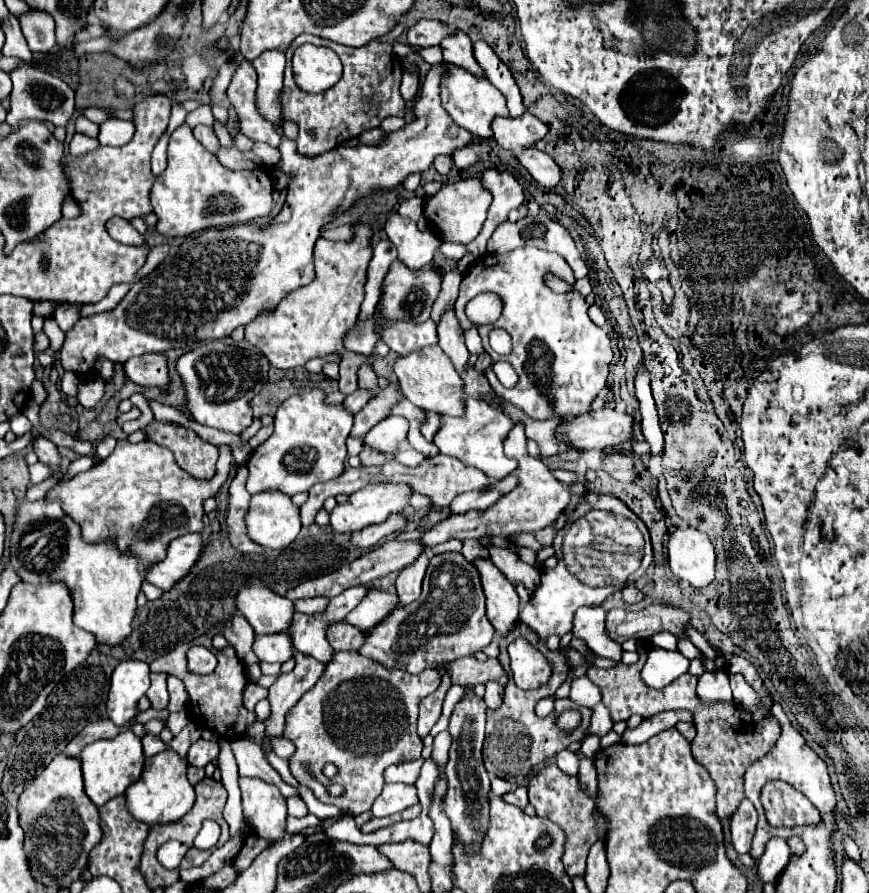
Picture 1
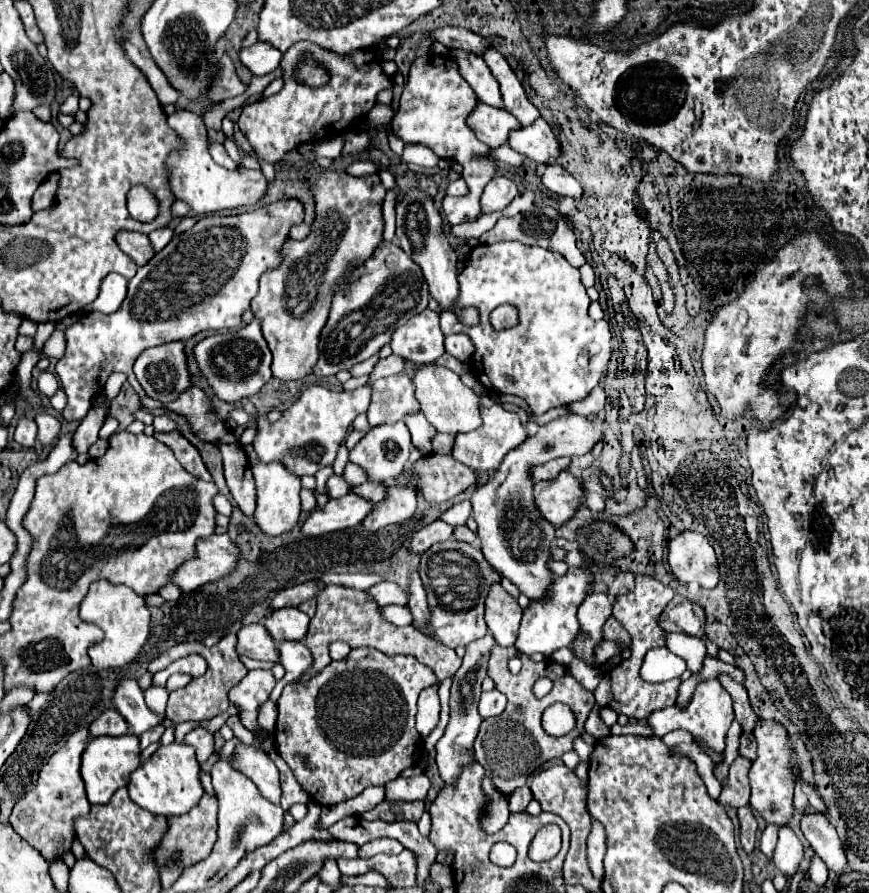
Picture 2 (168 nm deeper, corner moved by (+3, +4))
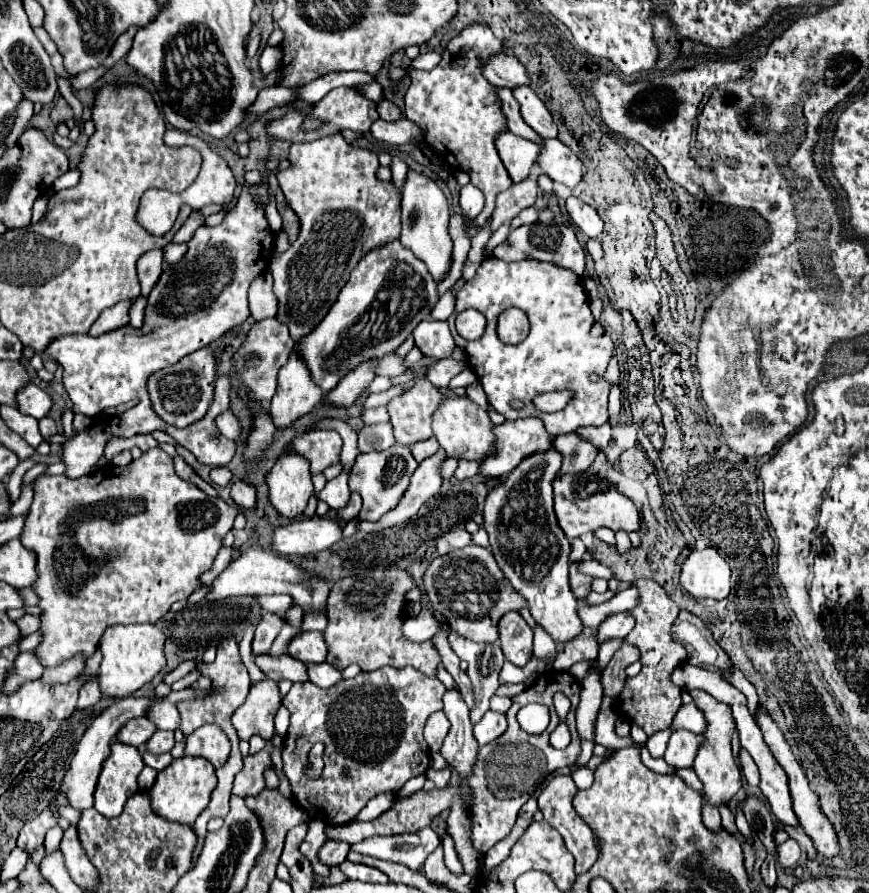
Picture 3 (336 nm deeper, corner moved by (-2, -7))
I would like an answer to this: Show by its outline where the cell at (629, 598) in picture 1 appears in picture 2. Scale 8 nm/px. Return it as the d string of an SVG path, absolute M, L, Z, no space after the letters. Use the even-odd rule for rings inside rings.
M627 572L627 574L615 576L613 584L609 586L609 594L611 596L623 596L623 594L629 594L633 588L635 588L635 576L631 572Z

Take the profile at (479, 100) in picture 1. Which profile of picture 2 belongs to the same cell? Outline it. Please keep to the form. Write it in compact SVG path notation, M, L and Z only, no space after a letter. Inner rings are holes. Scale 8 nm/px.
M477 100L473 112L467 116L467 126L471 126L475 136L489 148L497 148L505 144L507 134L519 128L521 124L505 108L487 106Z

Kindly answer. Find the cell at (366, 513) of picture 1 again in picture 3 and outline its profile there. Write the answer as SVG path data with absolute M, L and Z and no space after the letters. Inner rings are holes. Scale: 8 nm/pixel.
M312 517L296 519L274 531L270 549L278 555L308 555L318 553L340 541L342 527L336 519Z

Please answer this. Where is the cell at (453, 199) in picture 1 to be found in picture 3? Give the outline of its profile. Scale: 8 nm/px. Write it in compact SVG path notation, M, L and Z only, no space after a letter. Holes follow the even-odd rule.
M472 183L464 185L462 191L460 191L460 207L462 207L466 217L474 219L482 211L482 207L484 207L482 191L478 187L474 187Z

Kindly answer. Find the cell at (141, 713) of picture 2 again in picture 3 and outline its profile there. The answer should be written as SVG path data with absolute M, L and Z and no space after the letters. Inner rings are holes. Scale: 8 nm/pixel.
M156 705L148 715L156 721L158 729L176 731L180 727L180 713L176 713L176 705Z

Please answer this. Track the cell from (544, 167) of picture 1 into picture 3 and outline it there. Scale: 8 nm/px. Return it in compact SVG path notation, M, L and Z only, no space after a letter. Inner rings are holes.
M568 197L566 209L568 209L572 221L582 229L582 233L588 239L598 239L602 235L604 221L598 217L598 213L590 205L584 205L584 201L580 201L576 197Z

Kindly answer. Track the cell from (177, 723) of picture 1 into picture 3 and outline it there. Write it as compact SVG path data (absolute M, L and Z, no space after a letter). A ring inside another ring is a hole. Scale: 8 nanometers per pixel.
M142 753L142 757L144 757L144 763L148 765L148 767L152 767L152 769L156 769L156 771L162 771L162 769L166 769L166 765L168 763L172 763L172 755L170 753L164 753L164 755L154 755L154 753Z

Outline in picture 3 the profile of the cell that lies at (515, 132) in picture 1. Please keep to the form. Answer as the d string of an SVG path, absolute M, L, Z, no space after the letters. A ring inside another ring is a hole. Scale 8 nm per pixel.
M544 139L538 165L552 181L562 183L570 189L576 187L584 175L582 161L558 139Z

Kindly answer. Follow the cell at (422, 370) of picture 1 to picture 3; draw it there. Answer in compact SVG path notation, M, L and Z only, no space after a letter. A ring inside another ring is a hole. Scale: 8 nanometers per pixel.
M446 397L444 405L440 405L440 409L436 411L432 429L434 429L434 437L438 439L440 447L448 453L448 457L480 463L482 459L496 453L496 437L492 433L488 411L478 407L466 397Z

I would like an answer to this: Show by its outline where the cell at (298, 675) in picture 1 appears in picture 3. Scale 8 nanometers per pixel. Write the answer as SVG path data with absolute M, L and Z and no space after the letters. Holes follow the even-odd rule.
M392 567L338 579L328 597L328 627L324 631L328 641L328 663L340 671L352 663L356 663L362 671L374 671L384 665L412 665L426 677L436 677L440 655L434 643L408 641L400 629L408 607L406 593L416 587L418 583L410 571Z

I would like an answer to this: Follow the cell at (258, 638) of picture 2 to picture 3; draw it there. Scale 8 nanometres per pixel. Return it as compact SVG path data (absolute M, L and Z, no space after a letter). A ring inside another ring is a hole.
M260 655L256 657L256 665L262 669L262 673L274 681L290 679L290 681L310 681L308 679L308 669L304 663L296 661L294 657L268 657Z

